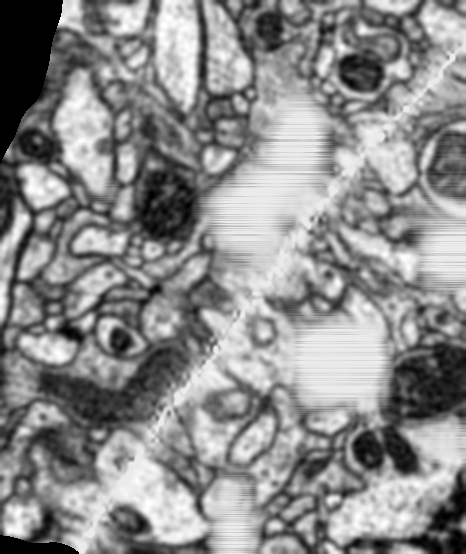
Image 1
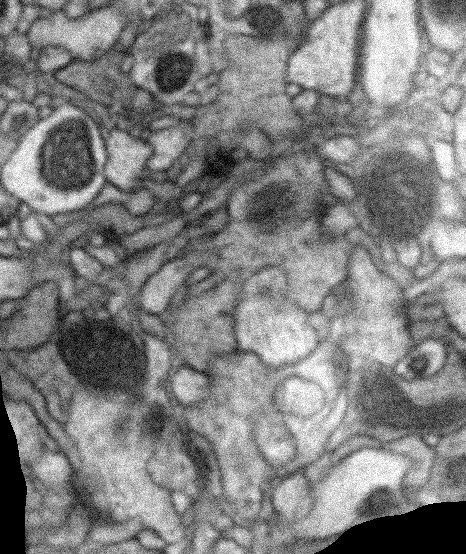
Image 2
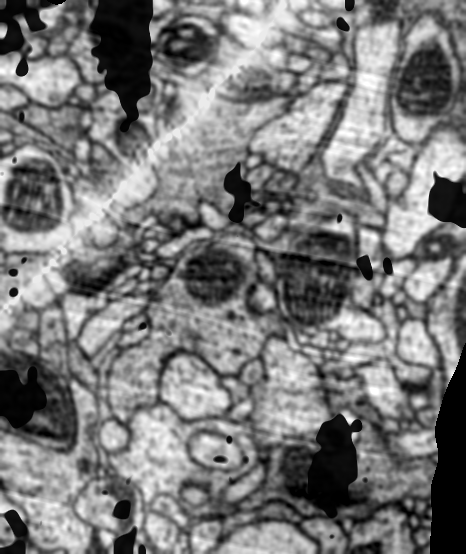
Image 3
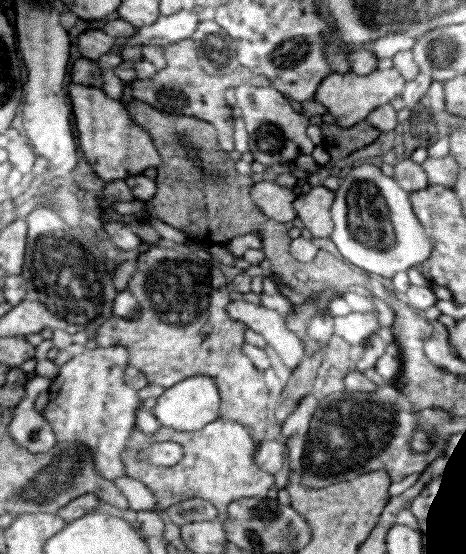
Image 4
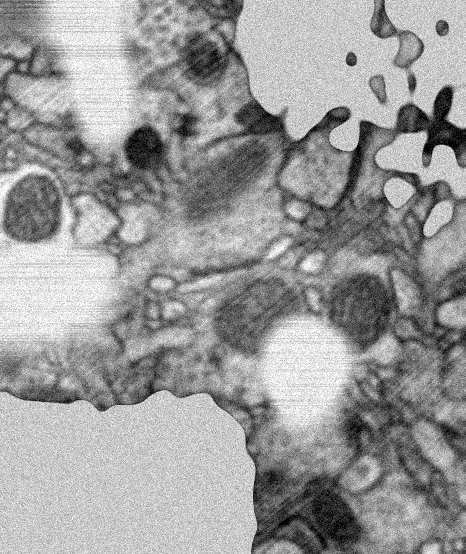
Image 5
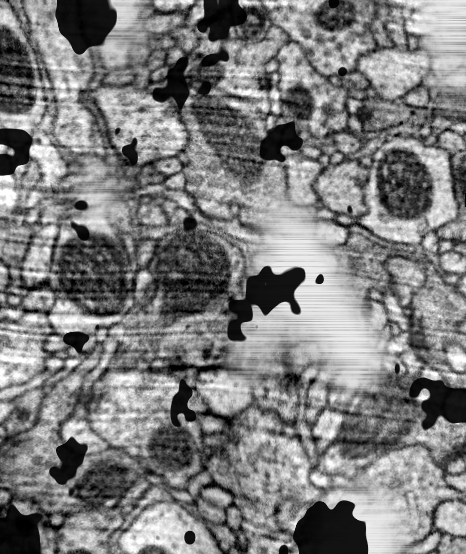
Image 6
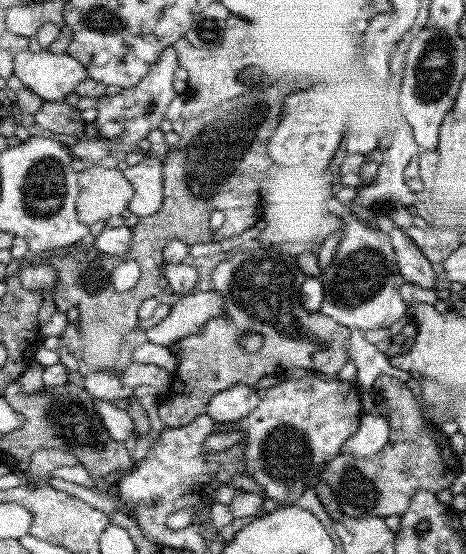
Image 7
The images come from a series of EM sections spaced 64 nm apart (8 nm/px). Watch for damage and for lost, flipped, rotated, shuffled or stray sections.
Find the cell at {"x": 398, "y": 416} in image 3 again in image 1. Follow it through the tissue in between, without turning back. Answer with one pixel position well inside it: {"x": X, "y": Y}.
{"x": 87, "y": 292}

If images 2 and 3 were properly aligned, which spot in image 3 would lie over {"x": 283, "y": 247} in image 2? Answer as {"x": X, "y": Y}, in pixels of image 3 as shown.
{"x": 212, "y": 314}

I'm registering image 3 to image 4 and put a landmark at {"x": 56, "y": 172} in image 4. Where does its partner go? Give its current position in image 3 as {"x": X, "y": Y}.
{"x": 339, "y": 172}

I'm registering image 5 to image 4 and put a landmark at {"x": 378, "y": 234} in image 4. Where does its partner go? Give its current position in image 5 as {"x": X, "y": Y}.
{"x": 23, "y": 225}

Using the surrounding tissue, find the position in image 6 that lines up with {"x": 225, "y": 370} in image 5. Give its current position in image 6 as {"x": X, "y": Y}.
{"x": 221, "y": 323}

